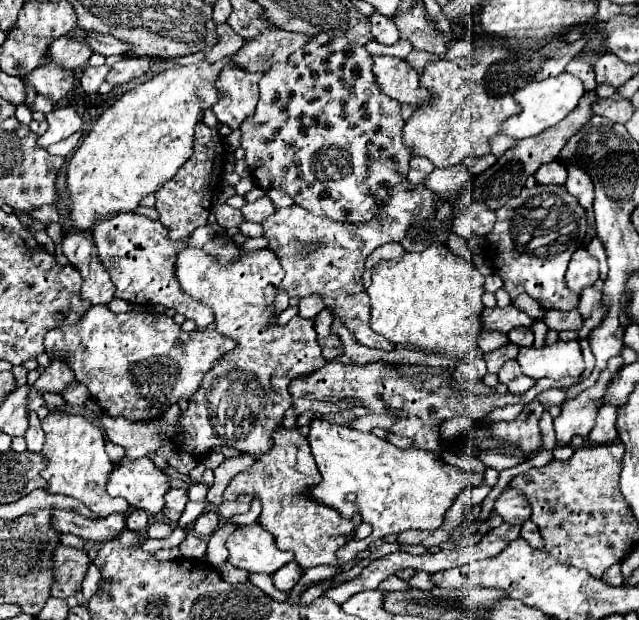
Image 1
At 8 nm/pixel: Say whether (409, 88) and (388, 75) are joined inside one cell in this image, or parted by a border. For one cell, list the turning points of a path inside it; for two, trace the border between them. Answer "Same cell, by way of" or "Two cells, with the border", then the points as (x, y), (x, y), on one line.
Same cell, by way of (393, 89)

